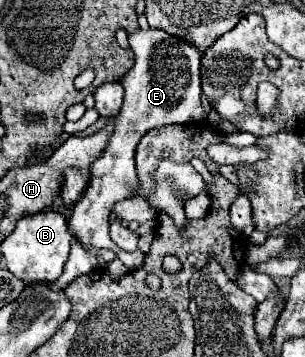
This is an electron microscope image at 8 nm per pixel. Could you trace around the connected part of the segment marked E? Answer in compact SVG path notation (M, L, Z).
M139 29L137 33L129 35L129 47L135 53L135 67L121 79L121 85L125 89L123 107L117 115L115 129L107 147L103 149L103 155L99 155L99 159L95 159L95 163L91 165L89 187L85 195L77 201L67 221L67 227L83 247L112 249L133 270L143 265L145 254L140 249L127 252L115 247L109 237L109 215L117 201L131 199L139 189L139 179L135 171L137 143L149 129L199 121L205 119L207 113L201 107L201 55L193 45L159 29Z

